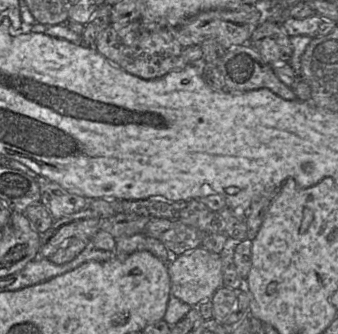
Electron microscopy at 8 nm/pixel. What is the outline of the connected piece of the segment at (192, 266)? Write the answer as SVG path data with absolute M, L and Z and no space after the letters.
M202 246L185 253L172 256L168 263L171 294L192 307L197 307L204 300L211 300L214 293L223 286L223 261L220 253L213 253Z

